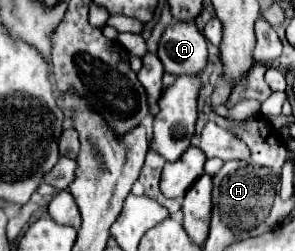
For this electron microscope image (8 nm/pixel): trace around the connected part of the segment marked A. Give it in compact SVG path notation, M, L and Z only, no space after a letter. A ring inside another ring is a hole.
M195 21L171 23L159 41L159 59L165 73L201 73L207 63L207 39L199 33Z

